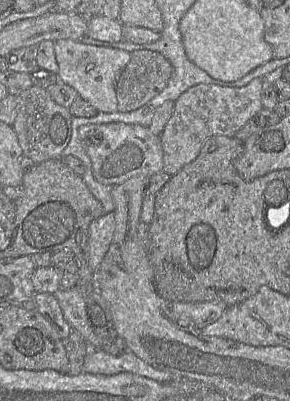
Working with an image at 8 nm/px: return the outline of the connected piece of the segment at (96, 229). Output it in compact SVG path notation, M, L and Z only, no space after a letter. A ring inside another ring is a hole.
M113 212L105 213L95 219L88 229L88 262L95 271L102 262L112 243L115 231Z

